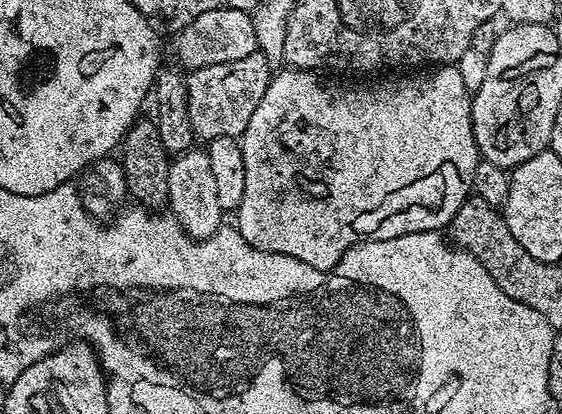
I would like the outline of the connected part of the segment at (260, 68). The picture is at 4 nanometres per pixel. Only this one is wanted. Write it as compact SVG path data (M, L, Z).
M253 52L247 58L239 58L239 62L219 62L218 64L202 64L194 68L184 77L187 96L187 114L193 127L194 137L208 142L220 136L240 138L247 130L247 122L251 122L251 114L255 114L255 106L263 102L263 94L267 94L267 86L271 79L270 61L262 52Z

